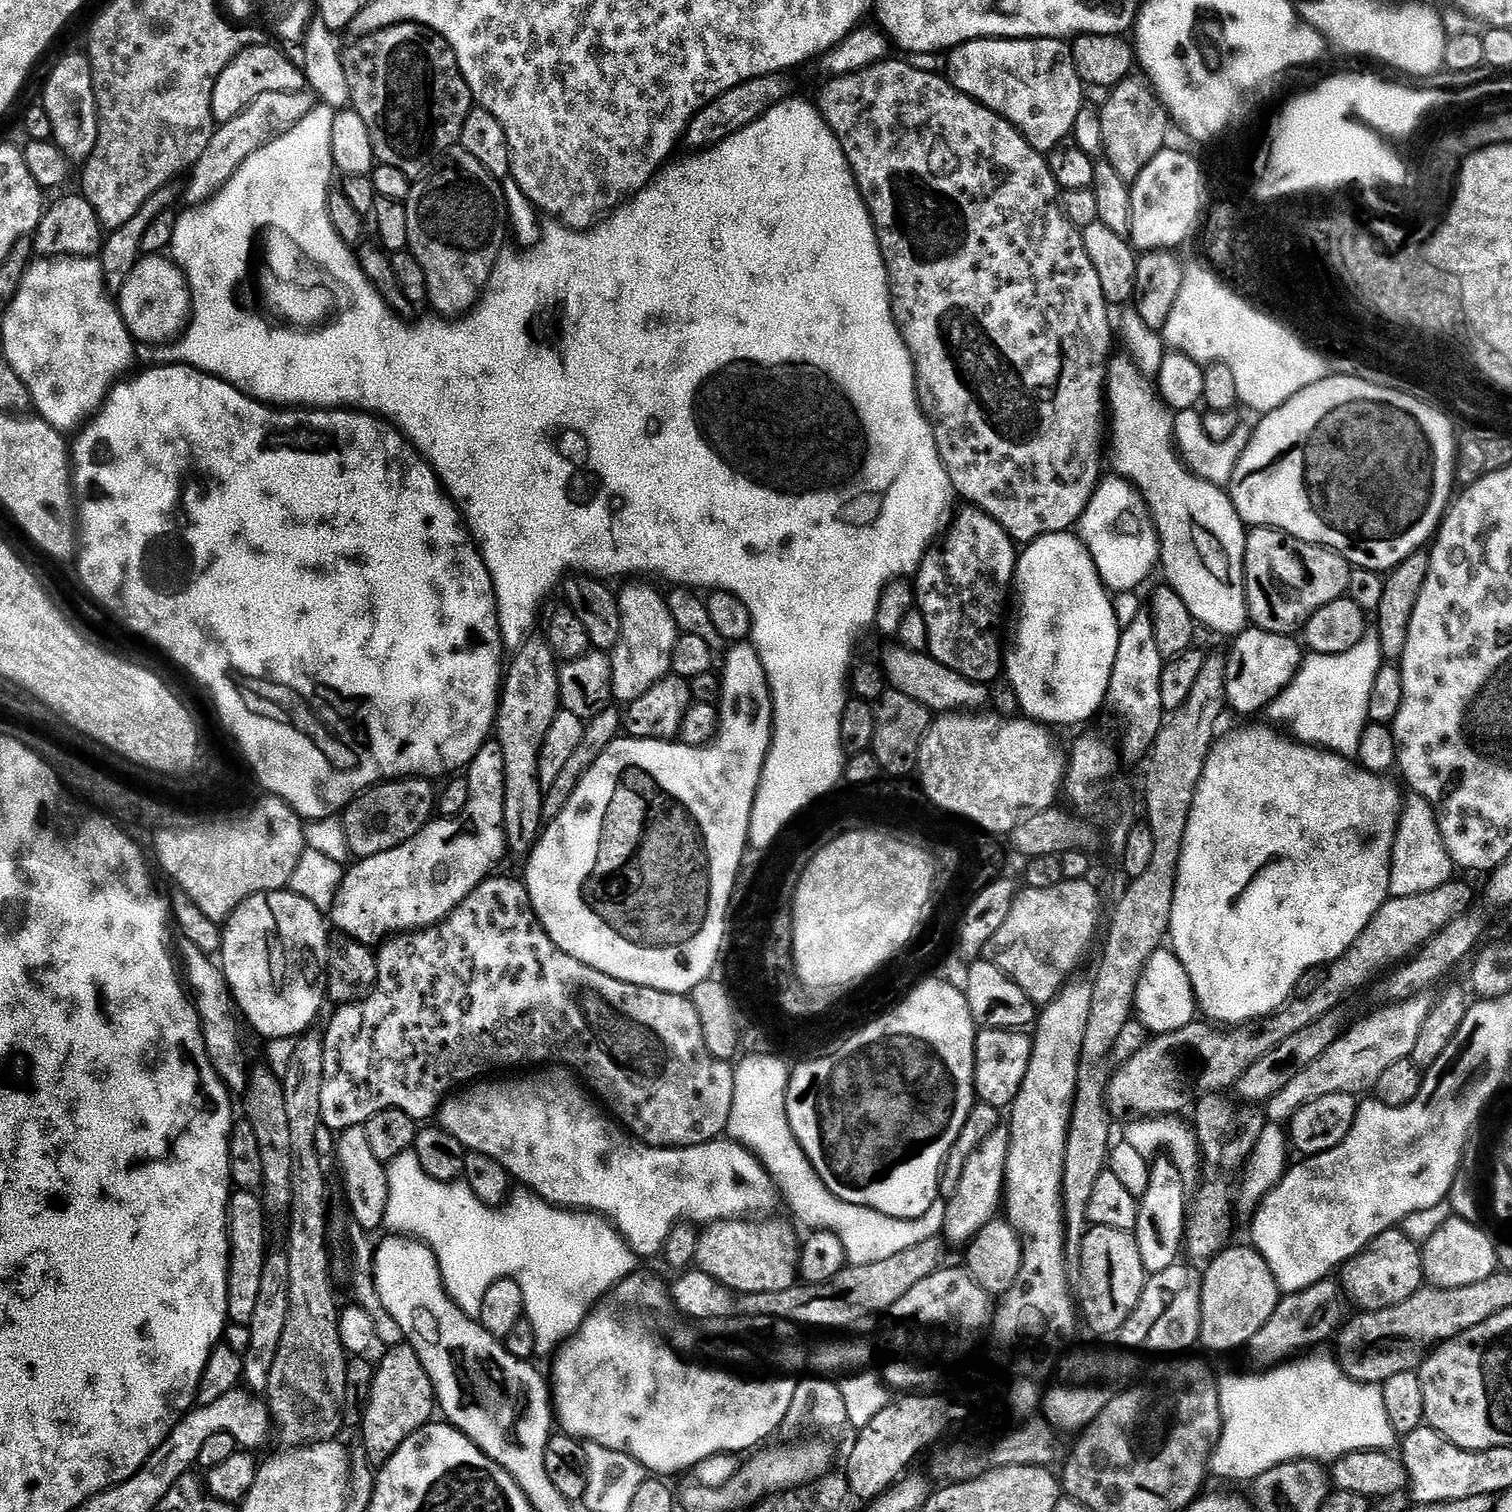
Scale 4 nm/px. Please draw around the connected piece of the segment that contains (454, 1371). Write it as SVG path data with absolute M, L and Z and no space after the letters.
M388 1234L385 1237L374 1248L372 1281L382 1306L398 1322L414 1354L418 1354L436 1391L439 1411L444 1411L443 1419L475 1444L479 1440L492 1440L492 1432L496 1436L504 1432L504 1440L496 1440L496 1448L485 1448L483 1453L505 1468L508 1460L512 1460L512 1452L516 1456L528 1456L528 1452L520 1452L520 1440L532 1440L528 1436L532 1432L528 1412L536 1404L540 1408L540 1424L536 1428L544 1432L540 1440L548 1445L554 1432L554 1409L551 1387L543 1371L536 1373L536 1396L524 1392L524 1388L532 1388L532 1380L524 1380L520 1368L526 1367L529 1361L514 1358L501 1341L492 1339L480 1323L453 1303L444 1289L444 1279L431 1249L407 1236Z

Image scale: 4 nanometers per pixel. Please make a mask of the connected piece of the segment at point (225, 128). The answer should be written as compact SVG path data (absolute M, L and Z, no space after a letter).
M301 90L299 92L267 92L262 94L245 112L219 125L213 131L206 150L202 150L202 158L198 158L196 165L190 170L188 189L182 192L182 196L189 200L189 205L199 206L207 204L221 188L230 182L230 178L254 154L263 144L269 144L277 136L286 134L298 122L306 118L306 114L314 107L314 96L311 91Z

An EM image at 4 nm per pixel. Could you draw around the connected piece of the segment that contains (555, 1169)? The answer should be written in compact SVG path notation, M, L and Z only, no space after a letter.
M532 1074L521 1075L521 1076L524 1076L521 1078L521 1080L504 1080L501 1082L501 1084L488 1084L492 1082L476 1082L476 1083L473 1083L471 1087L467 1089L467 1091L465 1091L465 1092L469 1091L468 1093L465 1094L465 1096L460 1096L456 1094L449 1096L448 1099L444 1101L442 1105L442 1111L439 1113L439 1116L438 1116L439 1127L443 1128L444 1131L450 1133L452 1137L455 1138L455 1140L457 1140L457 1142L460 1143L462 1147L465 1148L469 1153L476 1153L478 1155L486 1155L490 1159L496 1160L498 1163L500 1163L504 1167L505 1171L508 1173L508 1175L511 1177L513 1181L518 1182L518 1180L521 1180L521 1182L524 1183L521 1185L523 1185L523 1187L527 1189L527 1191L539 1196L540 1199L546 1201L548 1204L554 1204L556 1205L556 1207L563 1208L565 1210L587 1210L595 1215L603 1216L604 1219L607 1220L608 1223L611 1224L612 1227L615 1228L616 1231L620 1233L620 1236L623 1238L623 1240L625 1240L626 1243L632 1247L632 1251L636 1253L637 1257L640 1257L640 1258L644 1258L644 1256L659 1257L661 1253L663 1253L664 1243L666 1242L666 1238L668 1237L669 1234L671 1234L673 1228L677 1227L678 1222L687 1222L689 1225L692 1225L692 1226L707 1226L709 1224L716 1224L720 1220L746 1220L749 1218L764 1218L764 1217L767 1217L769 1214L775 1213L772 1211L774 1211L776 1208L776 1198L778 1200L778 1189L776 1186L776 1182L775 1180L772 1179L771 1174L769 1174L769 1172L766 1171L766 1169L764 1169L763 1164L760 1163L760 1159L758 1159L753 1152L748 1151L748 1149L745 1148L743 1144L737 1144L736 1141L731 1138L717 1138L715 1140L707 1140L707 1142L704 1144L697 1144L695 1146L685 1146L682 1148L651 1148L651 1146L649 1146L648 1144L641 1144L640 1141L637 1140L635 1136L625 1131L625 1129L621 1127L619 1123L613 1122L611 1119L609 1119L609 1117L605 1115L605 1113L601 1111L601 1109L597 1107L595 1103L593 1103L594 1105L592 1105L591 1102L588 1101L589 1093L585 1091L583 1087L581 1087L582 1089L580 1089L578 1085L571 1084L570 1081L563 1080L563 1078L560 1076L528 1076L528 1075L532 1075Z

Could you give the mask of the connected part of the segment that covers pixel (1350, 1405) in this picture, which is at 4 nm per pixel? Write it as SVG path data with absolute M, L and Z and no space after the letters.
M1304 1354L1299 1358L1291 1359L1287 1363L1277 1364L1261 1371L1261 1376L1223 1376L1219 1377L1220 1386L1220 1413L1222 1414L1222 1430L1220 1440L1212 1450L1210 1472L1214 1477L1225 1476L1228 1480L1255 1481L1257 1476L1268 1472L1271 1468L1277 1468L1279 1464L1290 1464L1293 1460L1314 1460L1317 1462L1335 1462L1348 1452L1378 1452L1391 1449L1391 1444L1398 1440L1396 1431L1390 1426L1390 1418L1386 1418L1386 1402L1382 1402L1382 1387L1379 1384L1363 1384L1354 1378L1350 1378L1340 1368L1339 1359L1332 1356L1310 1356Z

